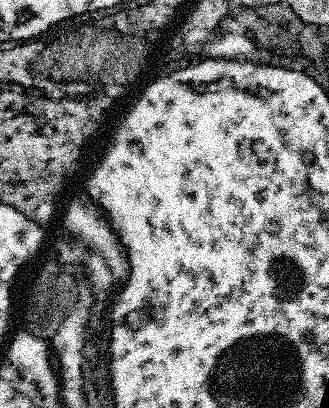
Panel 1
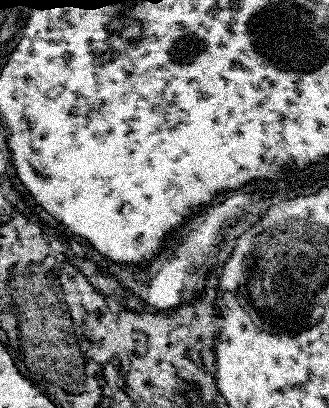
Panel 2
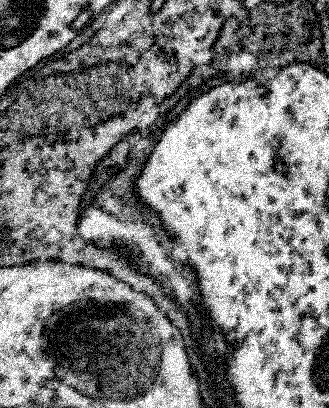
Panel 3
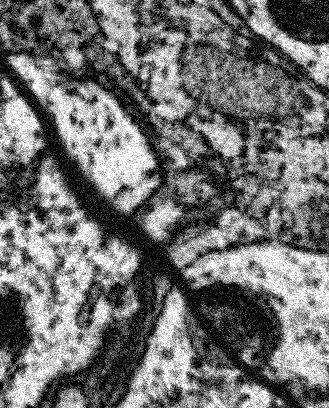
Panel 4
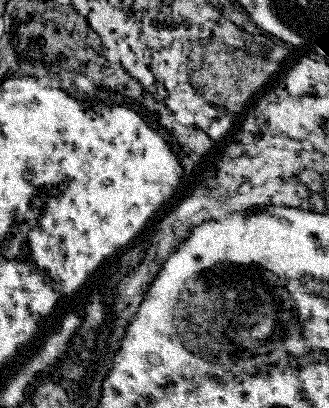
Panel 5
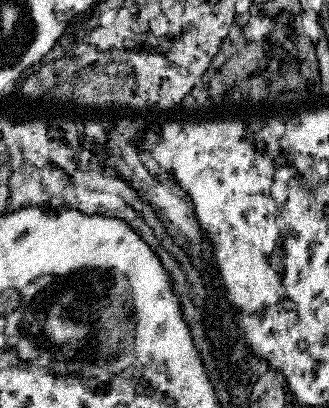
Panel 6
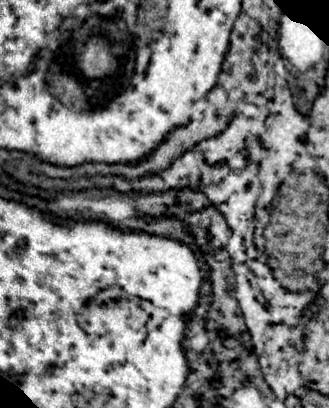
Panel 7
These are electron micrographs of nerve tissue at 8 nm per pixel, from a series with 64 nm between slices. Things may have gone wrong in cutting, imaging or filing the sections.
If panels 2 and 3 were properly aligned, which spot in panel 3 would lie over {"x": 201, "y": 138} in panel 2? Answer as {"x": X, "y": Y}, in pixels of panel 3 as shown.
{"x": 245, "y": 265}

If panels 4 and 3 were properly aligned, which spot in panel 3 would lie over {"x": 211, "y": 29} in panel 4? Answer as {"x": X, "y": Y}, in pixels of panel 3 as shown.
{"x": 108, "y": 41}

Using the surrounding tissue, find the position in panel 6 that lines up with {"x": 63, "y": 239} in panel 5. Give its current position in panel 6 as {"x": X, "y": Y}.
{"x": 266, "y": 193}

